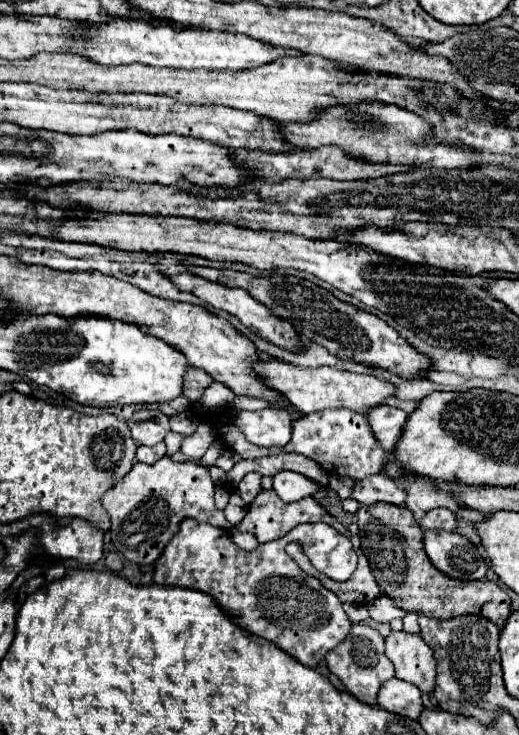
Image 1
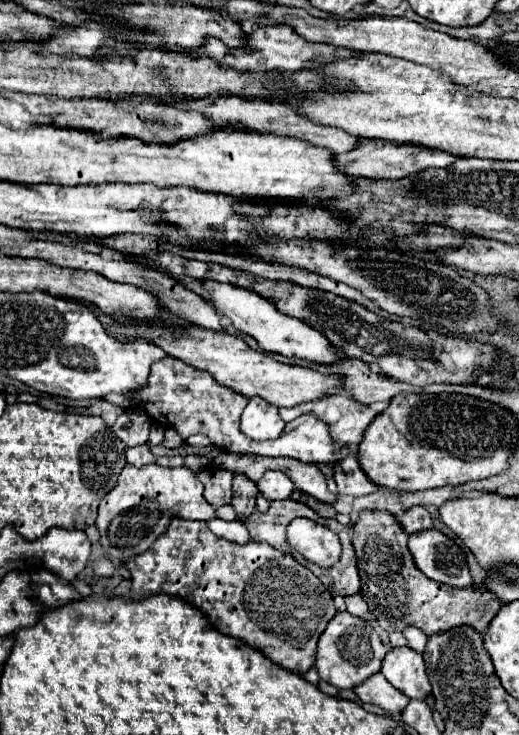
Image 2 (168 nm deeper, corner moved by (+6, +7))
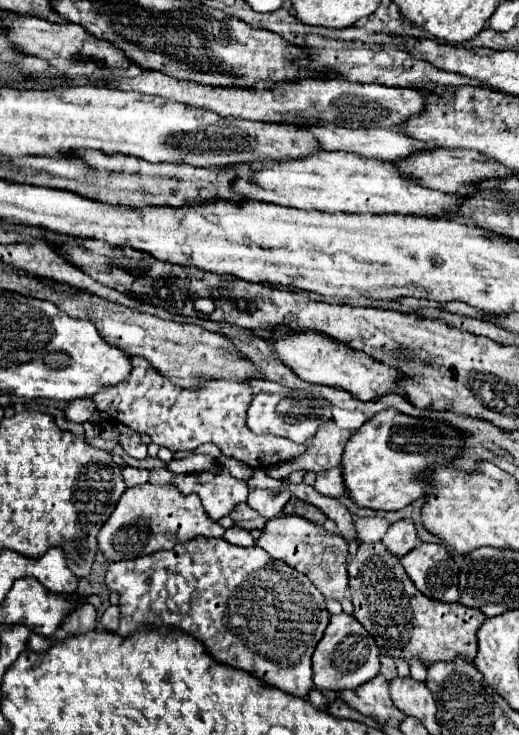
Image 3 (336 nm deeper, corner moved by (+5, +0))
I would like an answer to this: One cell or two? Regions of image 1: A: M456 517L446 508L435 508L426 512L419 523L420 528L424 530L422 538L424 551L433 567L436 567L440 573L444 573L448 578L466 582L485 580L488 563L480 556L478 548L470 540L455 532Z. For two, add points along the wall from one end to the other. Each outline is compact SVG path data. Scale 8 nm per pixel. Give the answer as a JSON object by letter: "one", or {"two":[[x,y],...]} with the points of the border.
{"A":{"two":[[424,530],[435,529],[454,532]]}}

